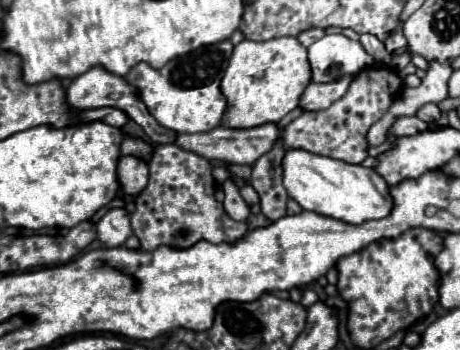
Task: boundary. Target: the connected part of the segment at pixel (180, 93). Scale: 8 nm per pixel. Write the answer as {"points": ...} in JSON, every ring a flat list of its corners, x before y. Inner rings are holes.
{"points":[[227,39,197,49,189,55,177,57,161,69,151,69,147,63,139,63,127,73,125,79,139,89,143,103,163,127,175,133,213,131,221,123,223,113,227,109,227,101,223,99,219,85,225,67,229,63,231,51,233,51,233,43]]}

